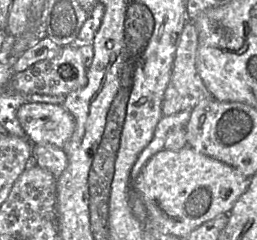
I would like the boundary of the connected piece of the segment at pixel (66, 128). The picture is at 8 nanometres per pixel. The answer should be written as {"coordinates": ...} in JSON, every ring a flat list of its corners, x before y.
{"coordinates":[[25,103,18,108,17,118,32,144,63,148,74,131,74,120,62,104]]}

